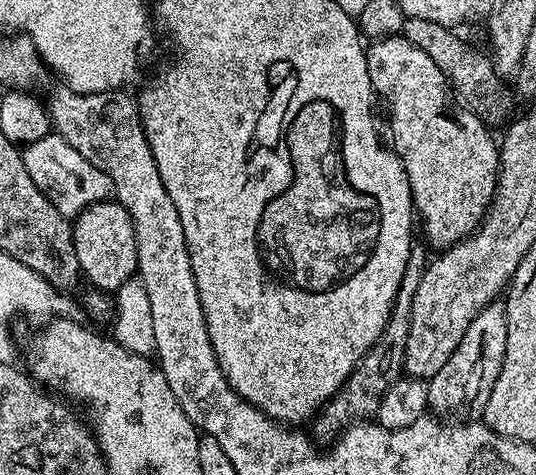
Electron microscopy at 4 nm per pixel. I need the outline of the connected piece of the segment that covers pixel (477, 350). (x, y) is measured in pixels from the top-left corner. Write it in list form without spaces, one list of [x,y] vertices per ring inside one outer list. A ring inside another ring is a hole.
[[[498,300],[491,302],[483,308],[483,312],[479,312],[479,316],[475,316],[475,320],[471,320],[471,325],[467,328],[467,332],[463,332],[463,340],[459,340],[459,348],[455,348],[455,352],[451,352],[451,360],[447,360],[447,364],[443,364],[443,368],[439,368],[439,372],[435,372],[433,378],[428,379],[429,388],[429,410],[437,416],[452,416],[457,420],[477,420],[485,413],[485,405],[491,396],[491,388],[495,388],[495,380],[499,380],[499,372],[503,368],[503,356],[507,352],[507,316],[505,315],[504,301]]]

